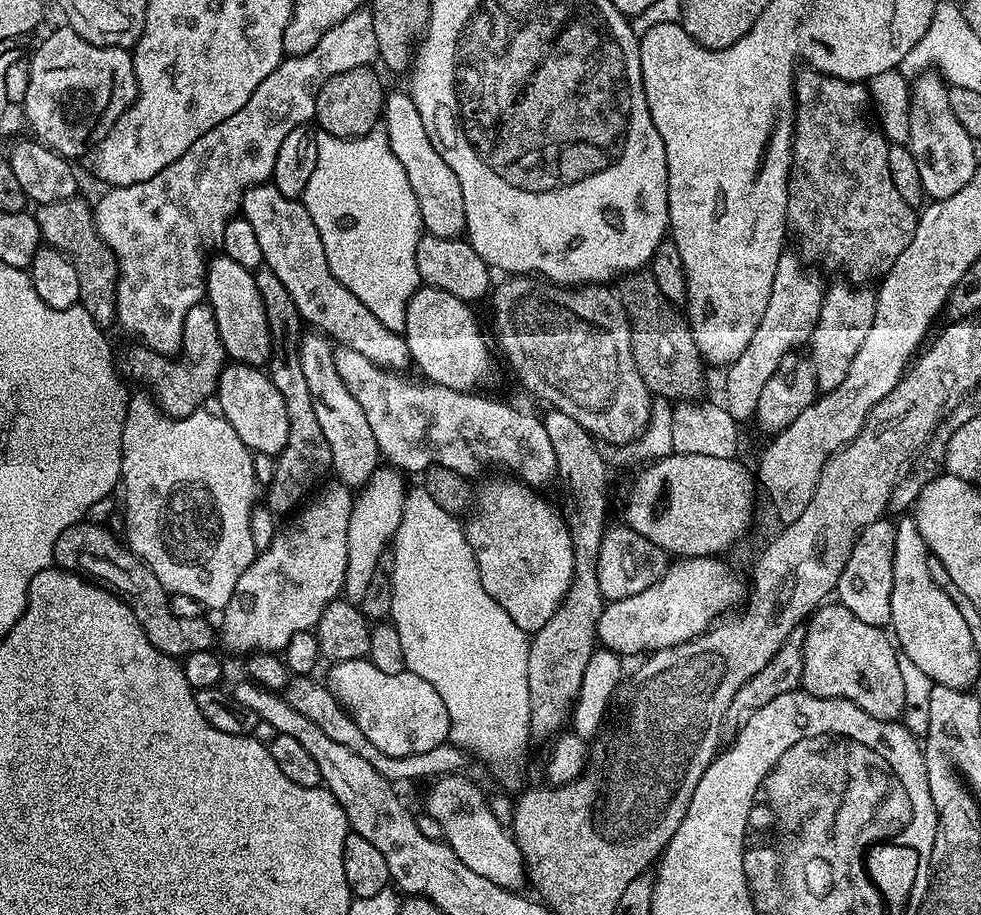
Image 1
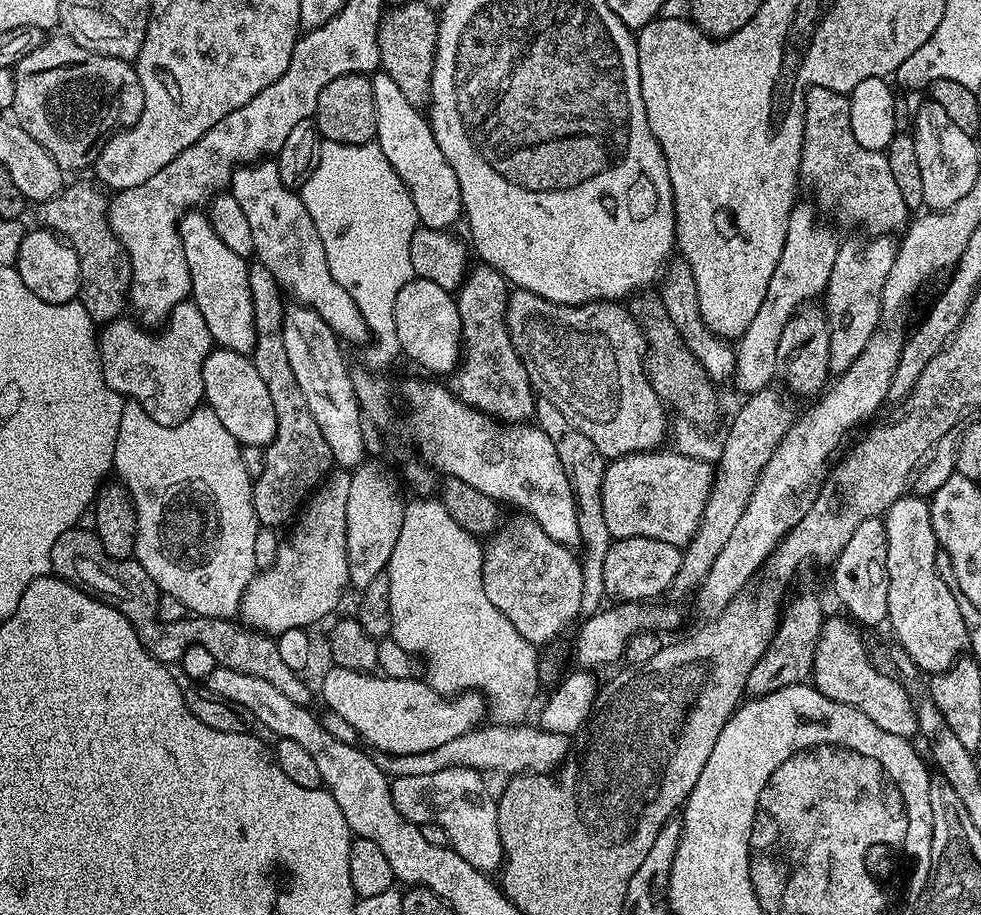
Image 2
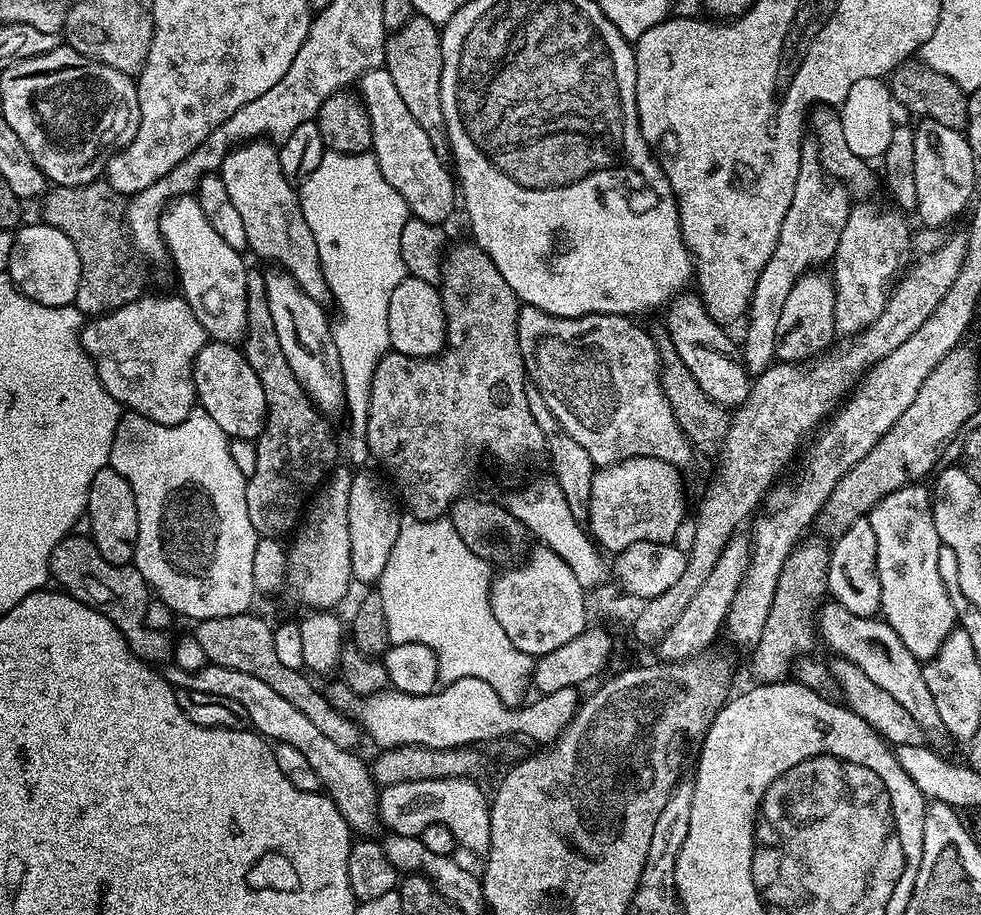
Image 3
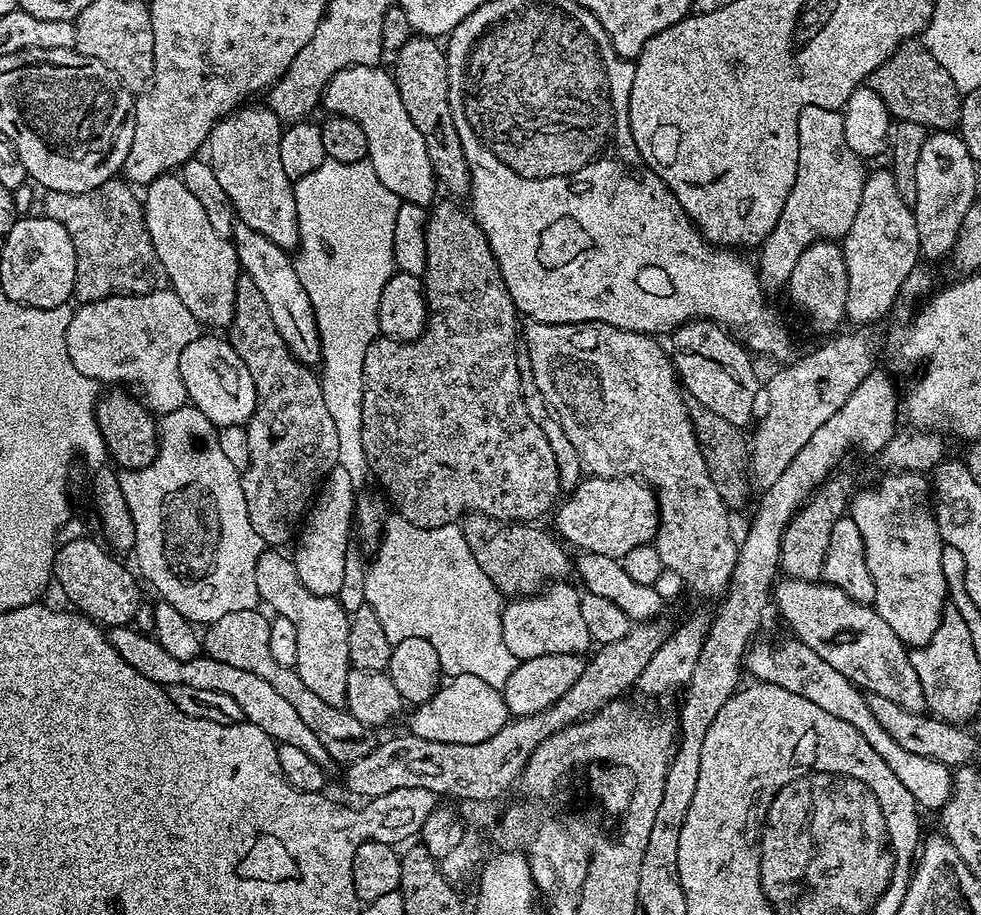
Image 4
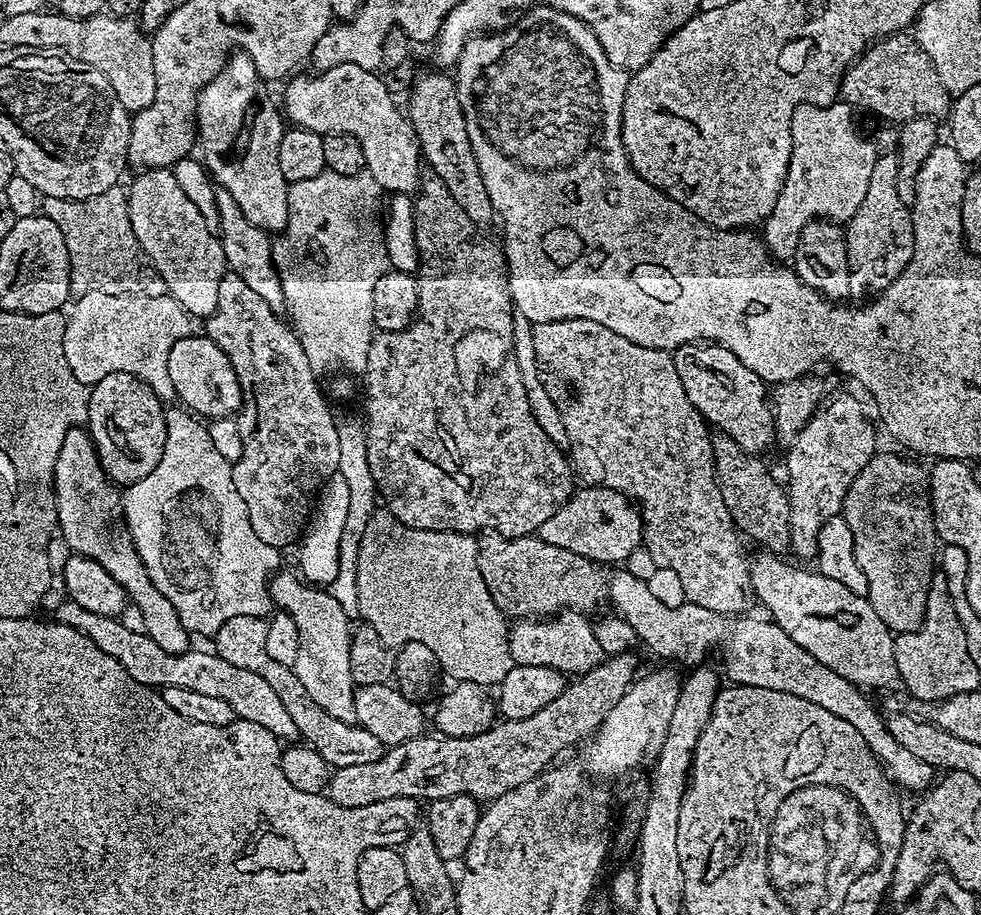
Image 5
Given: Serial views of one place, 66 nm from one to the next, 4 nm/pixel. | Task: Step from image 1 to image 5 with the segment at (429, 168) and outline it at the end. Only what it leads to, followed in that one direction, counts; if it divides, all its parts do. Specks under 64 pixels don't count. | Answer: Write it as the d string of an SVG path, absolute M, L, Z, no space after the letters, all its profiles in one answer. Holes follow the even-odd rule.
M343 64L312 74L316 76L300 75L287 81L284 104L282 100L283 115L295 127L314 130L323 137L343 134L358 138L362 142L364 167L385 193L412 194L419 189L422 157L416 131L376 72L362 70L357 64Z

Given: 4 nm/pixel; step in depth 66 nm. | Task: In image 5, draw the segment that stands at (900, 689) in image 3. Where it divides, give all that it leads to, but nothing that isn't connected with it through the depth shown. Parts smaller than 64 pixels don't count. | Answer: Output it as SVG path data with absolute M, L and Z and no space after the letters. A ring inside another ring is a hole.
M762 550L754 556L749 563L751 574L751 586L753 597L765 608L767 615L773 624L782 626L802 650L806 650L822 666L830 666L842 678L846 678L851 684L855 684L861 690L868 688L897 688L901 687L900 671L898 662L894 662L894 633L892 629L874 614L874 606L870 603L867 595L850 590L842 586L842 582L837 582L834 578L826 578L819 571L802 570L794 568L783 561L777 553Z

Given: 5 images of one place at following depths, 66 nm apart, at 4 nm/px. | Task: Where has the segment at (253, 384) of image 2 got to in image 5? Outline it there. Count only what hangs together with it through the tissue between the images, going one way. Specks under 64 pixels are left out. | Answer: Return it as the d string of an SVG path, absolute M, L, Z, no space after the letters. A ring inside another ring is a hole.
M193 334L174 342L174 350L170 350L170 382L174 382L176 400L185 409L191 410L200 418L235 417L244 403L244 392L240 389L240 379L224 351L217 346L207 334Z

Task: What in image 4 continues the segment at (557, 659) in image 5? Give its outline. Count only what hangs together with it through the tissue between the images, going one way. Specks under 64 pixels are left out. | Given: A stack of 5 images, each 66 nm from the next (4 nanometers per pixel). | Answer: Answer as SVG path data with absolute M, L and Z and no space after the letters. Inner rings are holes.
M552 582L539 594L531 598L512 598L503 605L500 621L502 622L502 638L506 642L507 649L516 656L517 661L539 658L546 654L572 653L584 654L590 646L585 619L582 618L582 606L580 605L581 593L575 592L568 582Z

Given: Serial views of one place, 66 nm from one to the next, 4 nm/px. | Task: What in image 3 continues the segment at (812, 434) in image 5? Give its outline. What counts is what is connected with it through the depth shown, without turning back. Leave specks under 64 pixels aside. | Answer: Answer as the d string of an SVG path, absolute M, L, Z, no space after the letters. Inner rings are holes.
M808 539L800 540L782 566L782 574L778 578L778 590L774 590L774 602L770 606L766 626L762 626L762 638L750 652L753 681L762 684L787 681L794 661L797 658L807 657L811 653L808 651L818 644L817 613L822 607L822 601L829 595L830 548L827 543L823 544L825 543L823 539L820 539L821 541Z

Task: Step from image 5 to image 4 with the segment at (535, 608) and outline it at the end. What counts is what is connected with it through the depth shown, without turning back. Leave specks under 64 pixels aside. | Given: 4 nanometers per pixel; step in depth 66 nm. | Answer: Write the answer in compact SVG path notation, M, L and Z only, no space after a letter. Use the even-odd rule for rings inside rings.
M469 512L463 517L462 527L466 546L470 546L470 554L474 554L474 562L482 566L482 574L494 582L496 591L504 598L528 598L539 593L549 582L560 582L565 579L567 572L574 568L573 561L568 560L569 549L551 531L539 532L536 526L528 522L504 523L490 518L481 512Z

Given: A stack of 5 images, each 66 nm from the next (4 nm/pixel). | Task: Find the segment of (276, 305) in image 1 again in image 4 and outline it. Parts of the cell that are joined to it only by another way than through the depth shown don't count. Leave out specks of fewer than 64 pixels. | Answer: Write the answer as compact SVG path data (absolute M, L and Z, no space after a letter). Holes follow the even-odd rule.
M243 274L236 280L231 332L232 348L238 358L242 358L246 370L250 370L250 378L254 378L256 387L256 409L246 425L249 465L240 478L242 494L246 498L246 510L250 514L254 534L258 534L265 545L284 546L282 544L297 535L298 525L305 519L317 489L332 468L338 465L338 433L334 431L334 418L330 418L330 410L326 410L326 402L322 398L320 376L312 373L315 371L309 365L300 363L288 351L274 326L274 318L270 318L270 310L266 310L266 298L262 298L252 279Z

